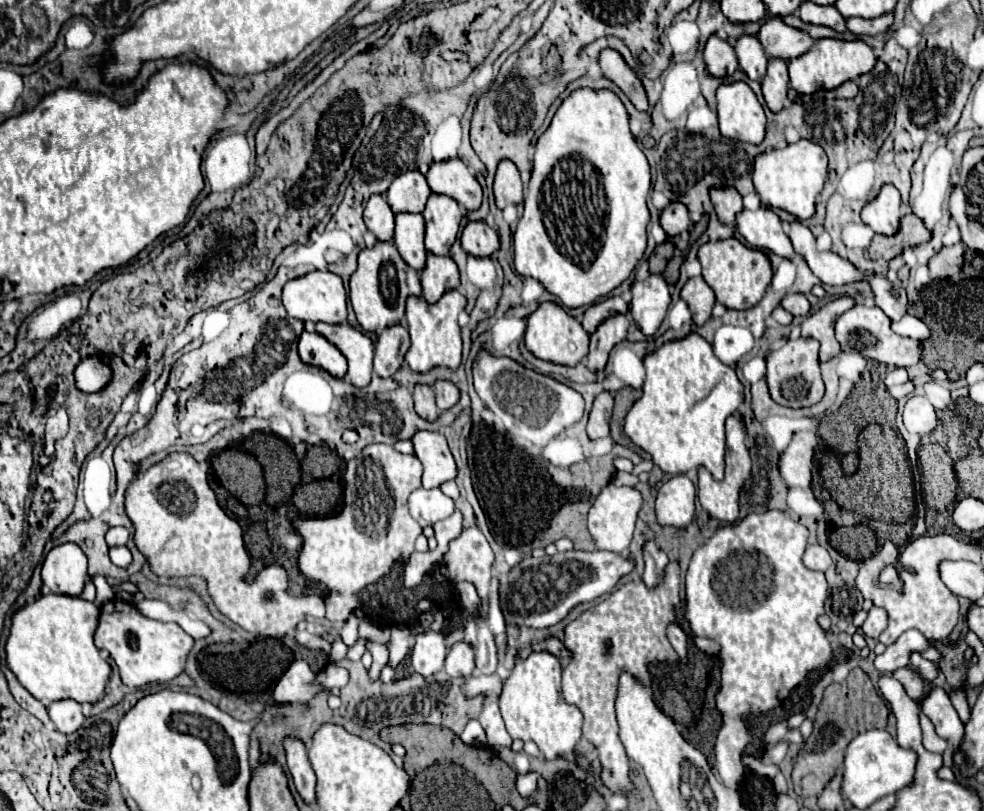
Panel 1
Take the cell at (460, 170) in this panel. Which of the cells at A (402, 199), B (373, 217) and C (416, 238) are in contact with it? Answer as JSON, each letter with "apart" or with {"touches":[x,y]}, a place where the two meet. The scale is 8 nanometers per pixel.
{"A":{"touches":[428,185]},"B":"apart","C":"apart"}

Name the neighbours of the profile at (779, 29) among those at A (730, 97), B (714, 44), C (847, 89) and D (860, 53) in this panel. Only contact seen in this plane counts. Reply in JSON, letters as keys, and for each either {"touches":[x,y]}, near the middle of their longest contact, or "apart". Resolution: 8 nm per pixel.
{"A":"apart","B":"apart","C":"apart","D":{"touches":[803,54]}}

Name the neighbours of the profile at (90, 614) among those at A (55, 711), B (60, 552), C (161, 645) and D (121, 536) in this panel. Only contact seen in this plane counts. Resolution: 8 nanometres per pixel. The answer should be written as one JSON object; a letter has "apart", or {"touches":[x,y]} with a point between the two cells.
{"A":{"touches":[64,699]},"B":{"touches":[64,595]},"C":{"touches":[94,633]},"D":"apart"}

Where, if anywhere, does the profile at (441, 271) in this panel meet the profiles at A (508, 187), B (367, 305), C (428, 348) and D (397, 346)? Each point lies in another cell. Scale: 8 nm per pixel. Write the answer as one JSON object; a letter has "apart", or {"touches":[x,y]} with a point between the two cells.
{"A":"apart","B":{"touches":[421,285]},"C":{"touches":[440,299]},"D":"apart"}

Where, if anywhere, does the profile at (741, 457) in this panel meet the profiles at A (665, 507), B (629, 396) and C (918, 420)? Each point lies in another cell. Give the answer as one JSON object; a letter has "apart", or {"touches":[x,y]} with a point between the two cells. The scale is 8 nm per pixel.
{"A":{"touches":[696,488]},"B":"apart","C":"apart"}

